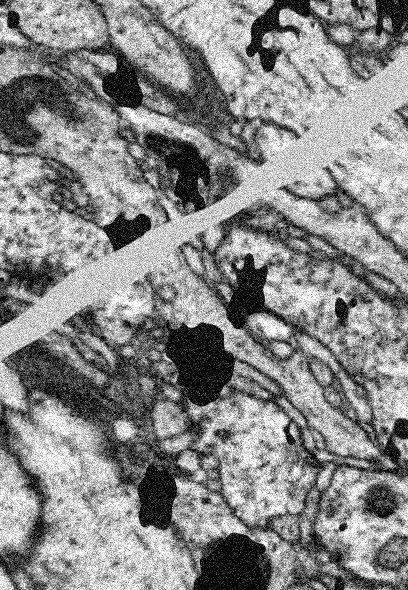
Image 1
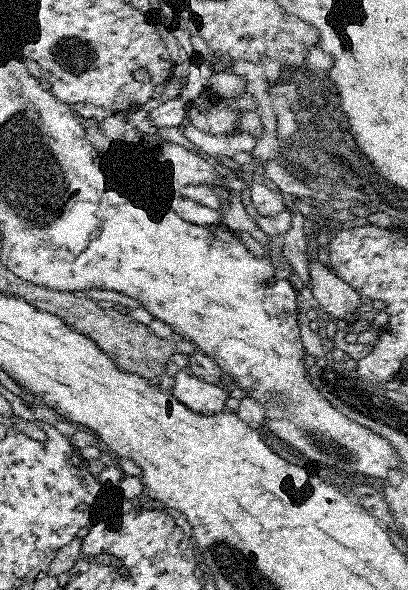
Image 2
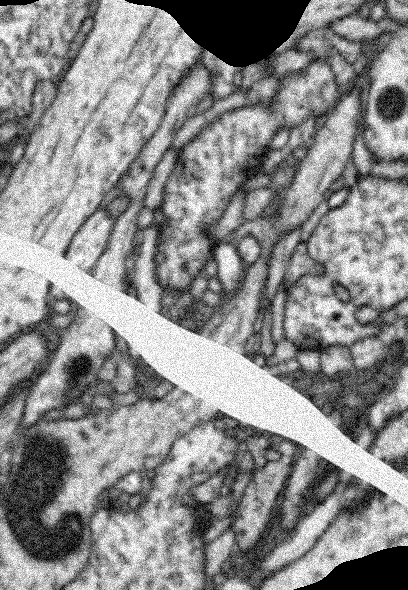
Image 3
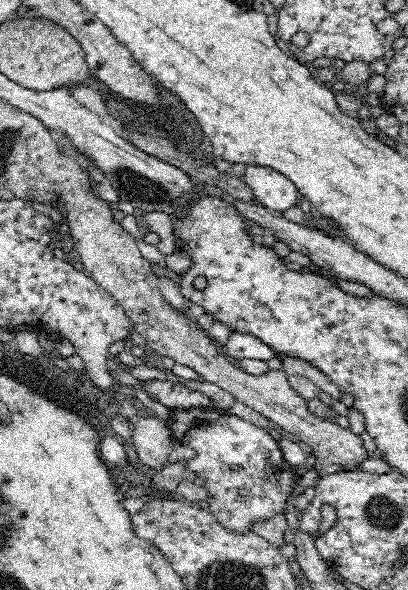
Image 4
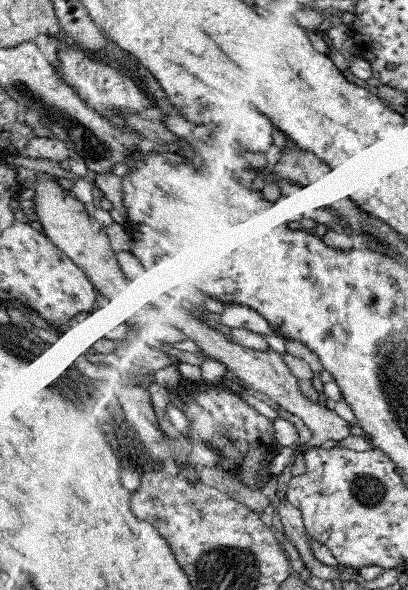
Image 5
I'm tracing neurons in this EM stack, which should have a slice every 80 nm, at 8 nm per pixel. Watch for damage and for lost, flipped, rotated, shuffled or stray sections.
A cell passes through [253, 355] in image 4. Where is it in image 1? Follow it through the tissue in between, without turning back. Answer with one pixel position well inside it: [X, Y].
[265, 324]

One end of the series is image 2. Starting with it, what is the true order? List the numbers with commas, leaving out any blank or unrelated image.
2, 5, 4, 1, 3

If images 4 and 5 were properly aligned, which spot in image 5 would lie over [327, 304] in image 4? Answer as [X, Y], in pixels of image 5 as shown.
[315, 265]

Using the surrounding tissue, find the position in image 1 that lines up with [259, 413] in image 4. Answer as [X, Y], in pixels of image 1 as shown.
[282, 400]

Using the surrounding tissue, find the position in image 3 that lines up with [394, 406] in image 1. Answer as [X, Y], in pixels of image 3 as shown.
[290, 109]

